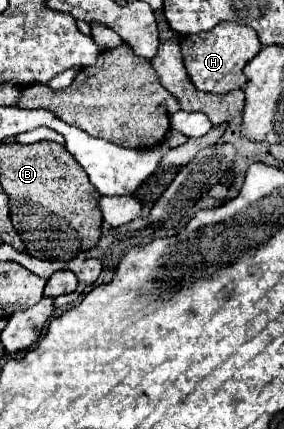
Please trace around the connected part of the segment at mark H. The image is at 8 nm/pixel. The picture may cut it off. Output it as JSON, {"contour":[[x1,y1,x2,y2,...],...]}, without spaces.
{"contour":[[228,22,214,26,210,32,186,36,186,38,182,38,180,46,182,46,188,76,192,78,194,86,198,90,214,92,214,94,226,94,230,90,244,88,246,76,242,74,242,68,262,48,262,44,252,28,240,26,240,24,228,24]]}

